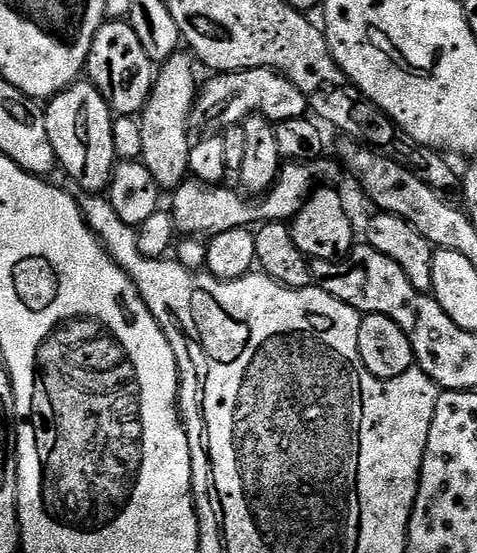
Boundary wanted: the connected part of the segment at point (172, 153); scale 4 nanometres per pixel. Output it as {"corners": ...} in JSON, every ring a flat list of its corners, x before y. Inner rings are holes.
{"corners":[[178,52,171,55,166,62,160,63,155,74,153,91,149,101,139,115,143,152,140,161,151,176,155,176,157,185,162,191,172,192,182,186,190,177,189,173,189,117,194,117,199,93,199,81,193,71,195,62,188,53],[186,54,186,55,185,55]]}

